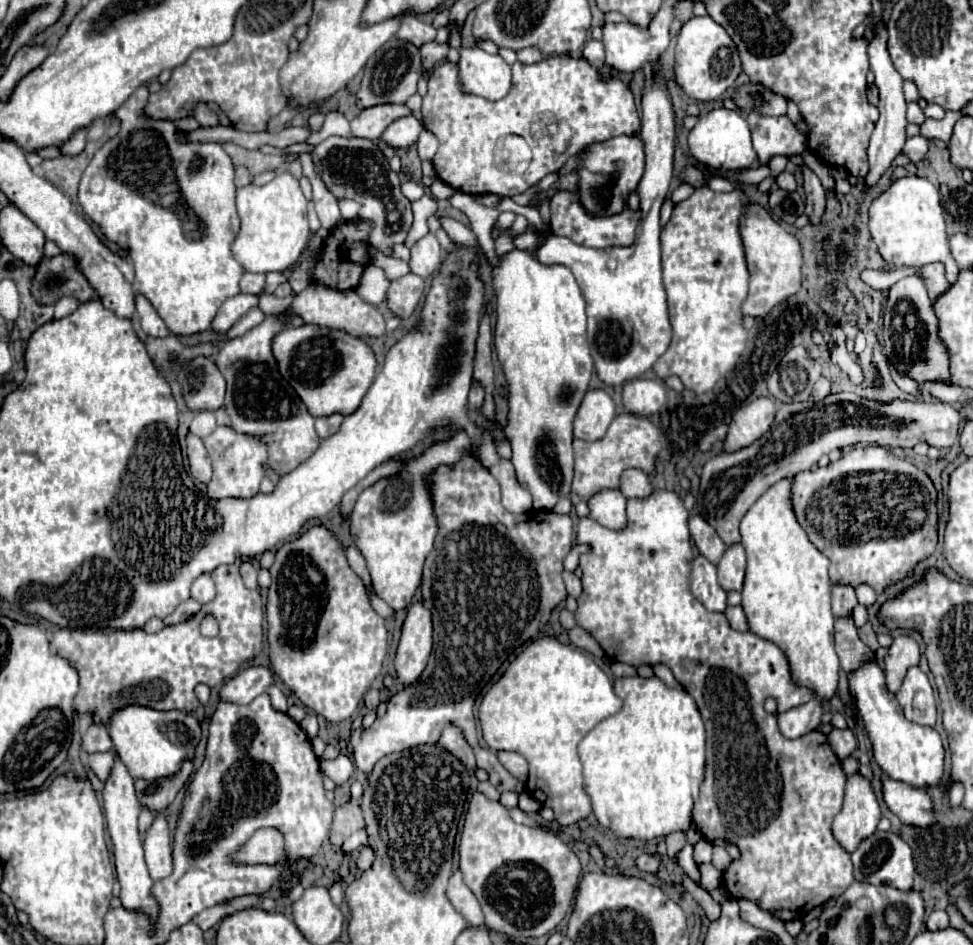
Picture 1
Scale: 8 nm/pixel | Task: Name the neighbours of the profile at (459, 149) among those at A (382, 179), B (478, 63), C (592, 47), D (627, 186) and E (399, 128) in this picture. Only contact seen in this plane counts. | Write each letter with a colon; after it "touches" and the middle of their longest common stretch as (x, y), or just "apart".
A: apart
B: touches (480, 95)
C: touches (595, 68)
D: touches (609, 139)
E: touches (421, 121)

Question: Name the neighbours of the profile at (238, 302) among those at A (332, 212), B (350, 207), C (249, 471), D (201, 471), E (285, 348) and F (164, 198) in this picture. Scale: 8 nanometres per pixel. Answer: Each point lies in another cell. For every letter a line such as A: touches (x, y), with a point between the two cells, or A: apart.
A: apart
B: apart
C: apart
D: apart
E: apart
F: touches (221, 305)

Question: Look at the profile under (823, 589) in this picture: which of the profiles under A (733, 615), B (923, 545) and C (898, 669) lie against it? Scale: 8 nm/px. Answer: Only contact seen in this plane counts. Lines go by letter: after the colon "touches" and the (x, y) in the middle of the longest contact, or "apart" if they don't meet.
A: touches (745, 616)
B: touches (807, 534)
C: apart

